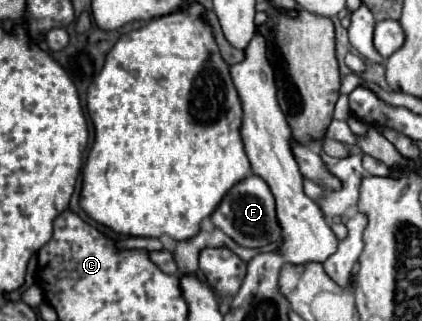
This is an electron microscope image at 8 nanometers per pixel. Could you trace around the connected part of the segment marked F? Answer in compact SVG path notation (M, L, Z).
M251 175L239 181L223 197L221 205L211 215L211 221L215 227L219 227L225 235L229 235L241 247L265 247L267 243L275 243L281 237L281 225L277 223L273 193L269 185L257 175Z

